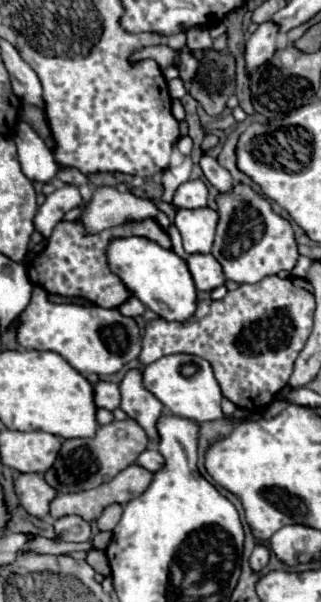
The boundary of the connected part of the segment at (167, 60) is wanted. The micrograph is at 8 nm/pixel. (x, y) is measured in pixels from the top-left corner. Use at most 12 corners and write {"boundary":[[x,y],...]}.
{"boundary":[[146,47],[136,53],[142,59],[154,59],[164,71],[174,63],[170,47]]}

